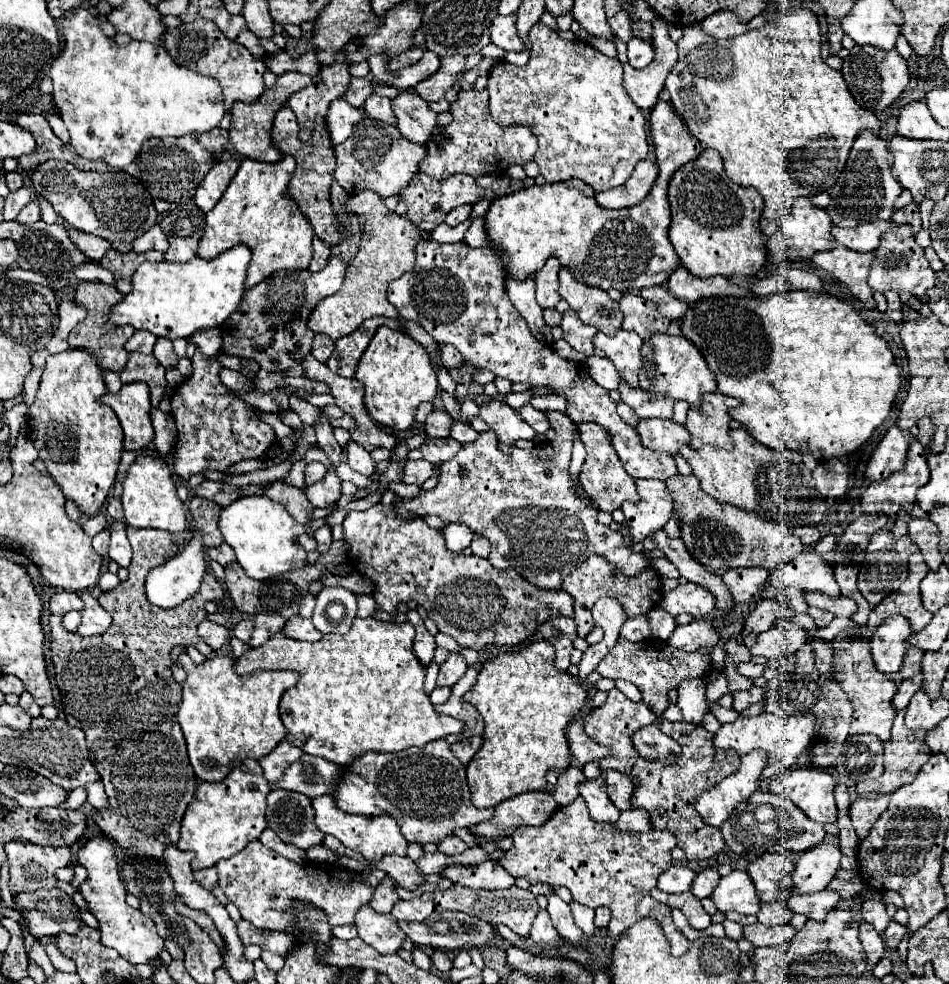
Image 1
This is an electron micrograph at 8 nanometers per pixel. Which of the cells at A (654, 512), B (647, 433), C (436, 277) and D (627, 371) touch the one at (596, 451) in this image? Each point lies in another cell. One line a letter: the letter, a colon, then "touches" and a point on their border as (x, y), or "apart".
A: touches (637, 493)
B: apart
C: touches (611, 445)
D: apart

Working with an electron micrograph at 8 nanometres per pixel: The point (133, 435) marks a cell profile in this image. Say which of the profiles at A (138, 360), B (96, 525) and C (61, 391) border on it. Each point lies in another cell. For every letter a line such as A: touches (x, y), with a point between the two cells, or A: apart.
A: touches (147, 387)
B: apart
C: touches (116, 416)

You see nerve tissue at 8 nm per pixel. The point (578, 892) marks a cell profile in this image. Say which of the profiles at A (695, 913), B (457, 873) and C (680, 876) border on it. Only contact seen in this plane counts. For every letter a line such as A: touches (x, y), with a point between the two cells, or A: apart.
A: touches (657, 900)
B: touches (506, 869)
C: touches (662, 873)

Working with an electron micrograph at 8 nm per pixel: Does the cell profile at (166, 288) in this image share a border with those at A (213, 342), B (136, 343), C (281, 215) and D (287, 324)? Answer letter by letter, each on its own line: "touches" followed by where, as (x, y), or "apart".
A: touches (202, 329)
B: touches (147, 331)
C: touches (227, 250)
D: touches (236, 309)

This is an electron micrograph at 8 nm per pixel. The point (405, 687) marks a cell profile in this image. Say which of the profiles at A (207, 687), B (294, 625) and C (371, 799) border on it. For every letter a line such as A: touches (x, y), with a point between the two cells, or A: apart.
A: touches (283, 692)
B: touches (300, 640)
C: touches (405, 748)

